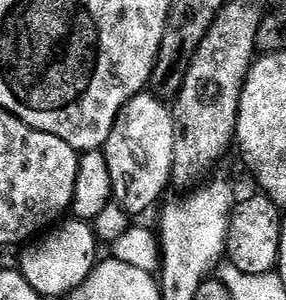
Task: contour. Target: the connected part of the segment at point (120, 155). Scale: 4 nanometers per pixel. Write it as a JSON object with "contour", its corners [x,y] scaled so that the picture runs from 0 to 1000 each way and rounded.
{"contour":[[[493,307],[462,320],[416,373],[388,427],[385,453],[357,497],[392,647],[434,703],[462,720],[483,720],[549,673],[552,660],[535,640],[559,647],[577,633],[601,587],[598,560],[612,557],[619,513],[622,427],[612,383],[591,350],[524,307]]]}

